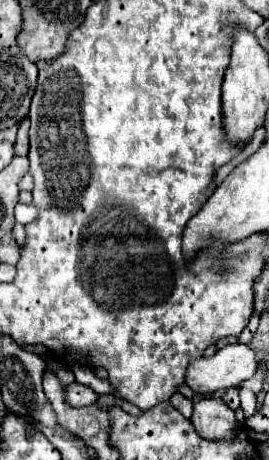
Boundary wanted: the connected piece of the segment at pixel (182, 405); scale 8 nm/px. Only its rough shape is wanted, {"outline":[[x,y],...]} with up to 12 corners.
{"outline":[[176,392],[170,403],[185,418],[193,412],[193,401]]}

